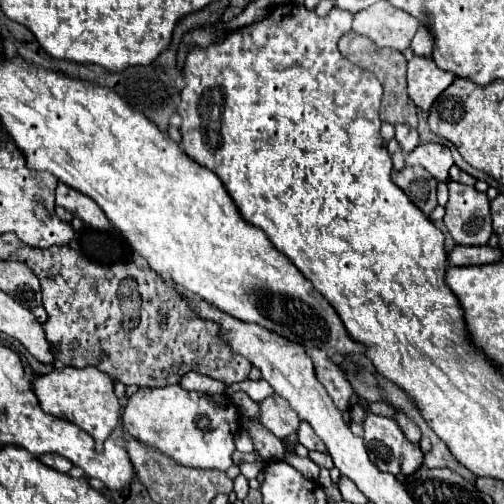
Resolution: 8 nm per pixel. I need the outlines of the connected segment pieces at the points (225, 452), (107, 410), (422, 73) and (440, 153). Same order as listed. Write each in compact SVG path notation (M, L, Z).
M180 384L164 388L140 388L126 404L122 422L140 442L162 450L182 466L218 468L232 466L234 436L240 430L240 414L226 394L188 392Z
M94 366L86 368L54 368L52 372L38 376L32 382L32 390L40 400L40 406L58 418L70 420L78 424L82 430L86 430L98 444L102 444L110 432L116 428L120 422L120 402L114 394L114 384L112 378L104 372L100 372Z
M414 56L408 62L408 96L420 110L428 110L454 78L454 74L440 70L432 58Z
M420 144L406 156L406 166L424 166L436 180L448 178L452 164L452 154L442 144Z

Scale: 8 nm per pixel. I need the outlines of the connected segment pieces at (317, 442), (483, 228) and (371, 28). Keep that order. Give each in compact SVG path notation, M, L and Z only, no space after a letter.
M302 422L300 428L298 428L298 440L300 440L300 444L304 444L308 450L316 450L316 452L328 454L326 444L324 444L316 434L314 434L314 430L312 430L306 422Z
M448 182L450 200L446 204L444 224L456 244L482 246L492 236L490 200L486 192L478 192L474 186L460 182Z
M378 2L354 16L352 30L368 36L378 48L406 50L416 34L414 16L394 8L388 2Z

